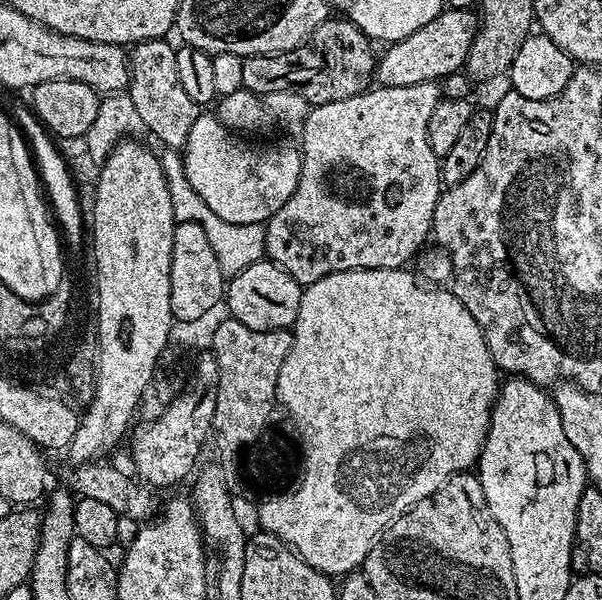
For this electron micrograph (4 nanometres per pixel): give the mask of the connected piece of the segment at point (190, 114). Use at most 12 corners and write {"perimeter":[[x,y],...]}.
{"perimeter":[[168,38],[132,44],[127,94],[162,148],[184,148],[199,105]]}

